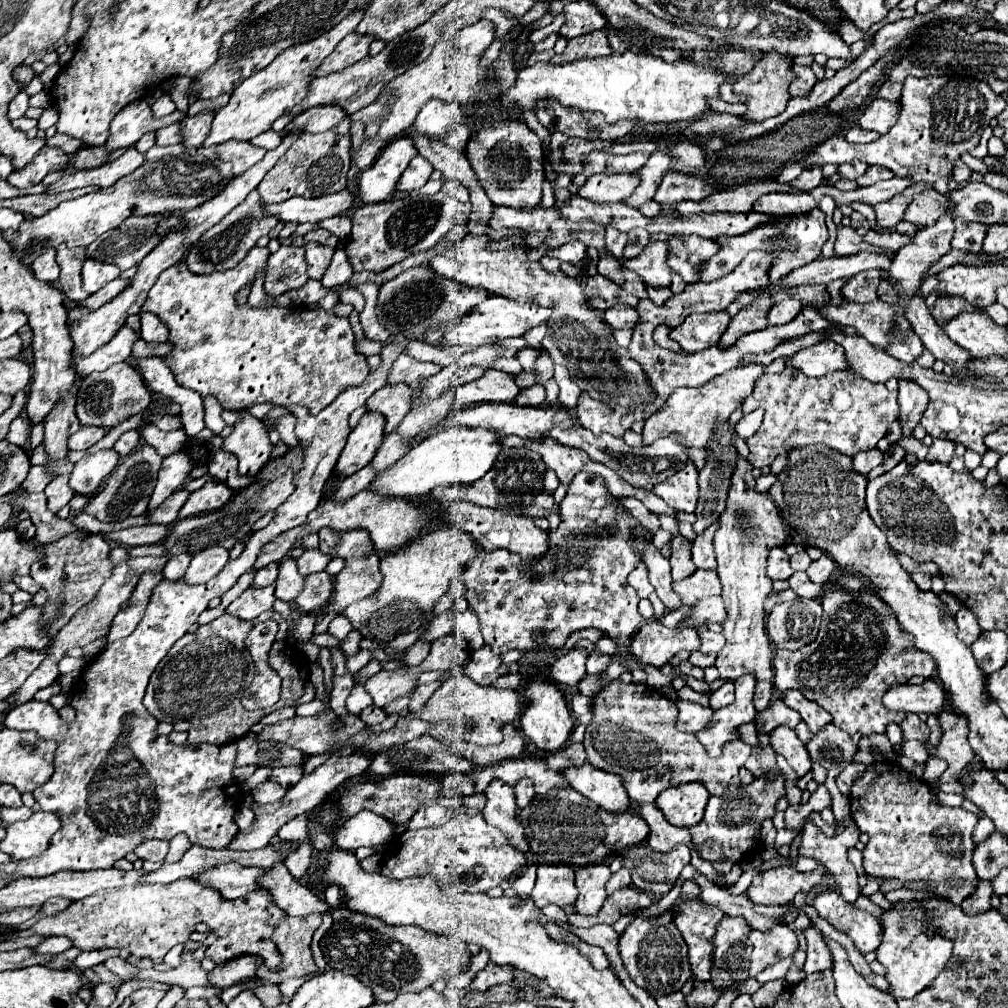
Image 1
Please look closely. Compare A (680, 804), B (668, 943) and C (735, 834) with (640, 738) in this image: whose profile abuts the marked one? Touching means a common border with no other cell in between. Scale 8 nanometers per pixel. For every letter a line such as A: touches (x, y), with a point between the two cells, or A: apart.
A: touches (683, 784)
B: apart
C: touches (725, 789)

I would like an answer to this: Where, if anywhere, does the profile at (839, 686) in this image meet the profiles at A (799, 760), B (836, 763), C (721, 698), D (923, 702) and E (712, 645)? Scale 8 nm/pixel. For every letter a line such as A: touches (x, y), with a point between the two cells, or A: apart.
A: apart
B: touches (841, 729)
C: apart
D: touches (884, 695)
E: apart

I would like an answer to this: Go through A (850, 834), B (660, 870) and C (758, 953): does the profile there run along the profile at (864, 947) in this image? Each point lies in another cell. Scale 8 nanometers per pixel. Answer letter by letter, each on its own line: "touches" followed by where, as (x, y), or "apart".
A: touches (846, 900)
B: apart
C: apart

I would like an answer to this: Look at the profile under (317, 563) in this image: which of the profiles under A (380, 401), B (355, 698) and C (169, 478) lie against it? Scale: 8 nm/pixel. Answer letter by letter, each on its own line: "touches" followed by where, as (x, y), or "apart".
A: apart
B: apart
C: apart

